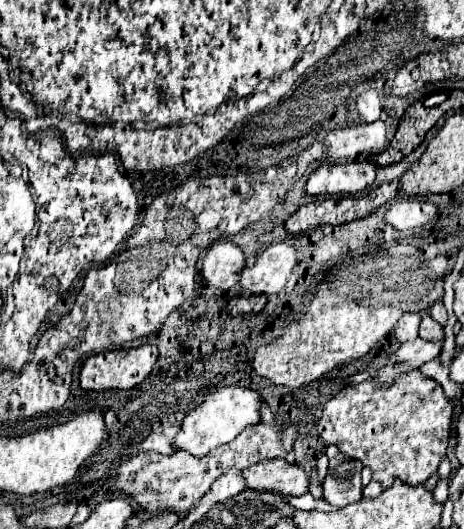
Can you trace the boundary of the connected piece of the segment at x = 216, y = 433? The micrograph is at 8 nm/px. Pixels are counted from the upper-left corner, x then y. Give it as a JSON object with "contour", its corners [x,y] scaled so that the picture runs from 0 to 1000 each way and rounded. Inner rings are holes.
{"contour":[[[498,728],[498,732],[481,732],[468,743],[450,747],[429,769],[420,769],[390,803],[390,815],[377,822],[373,830],[373,845],[403,853],[412,860],[438,864],[446,860],[455,849],[494,837],[502,826],[511,826],[511,819],[519,819],[528,807],[537,803],[554,803],[563,800],[563,743],[537,732],[515,732],[515,728]]]}

